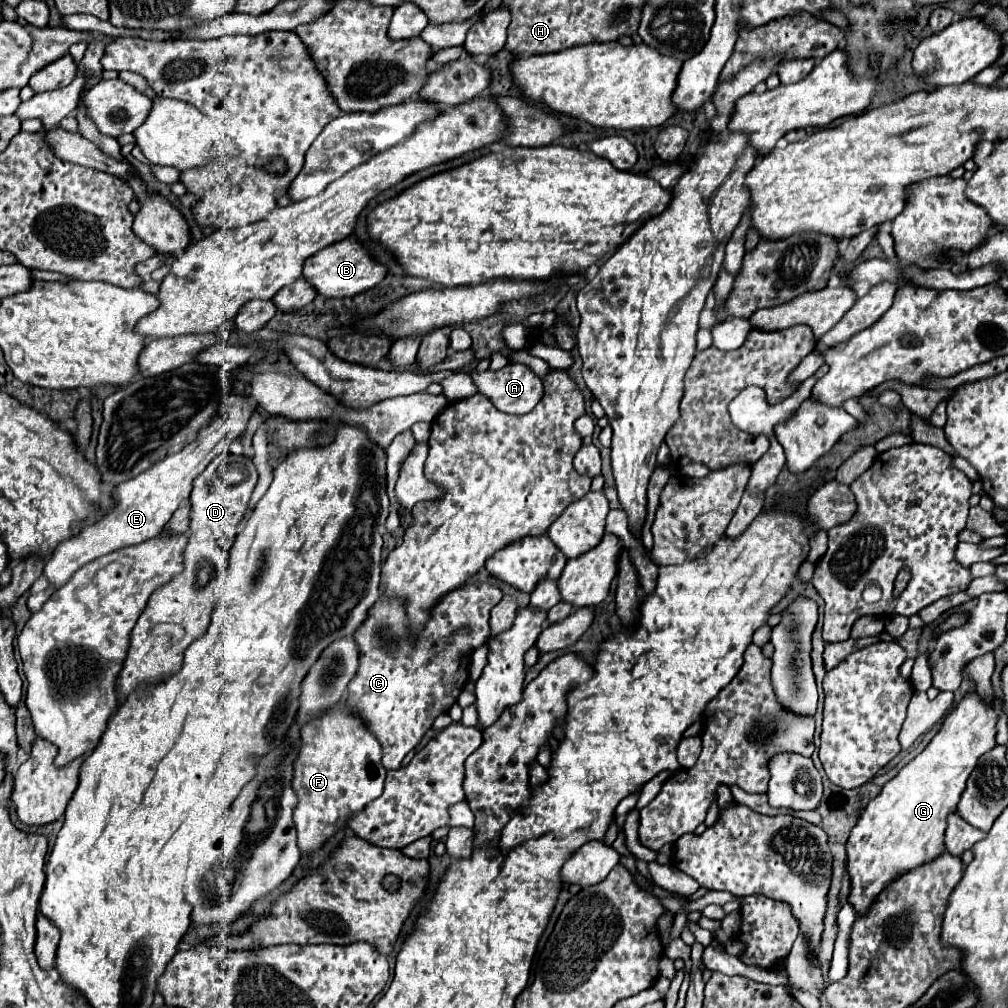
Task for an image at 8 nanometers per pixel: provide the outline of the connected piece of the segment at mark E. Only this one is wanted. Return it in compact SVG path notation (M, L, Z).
M236 393L226 395L214 419L206 427L202 427L196 439L184 445L180 453L168 455L166 459L154 463L148 471L142 471L140 475L116 485L114 489L116 507L108 515L104 515L98 523L86 527L78 537L60 543L60 547L56 547L56 551L46 561L44 575L50 579L50 585L62 587L86 563L106 553L112 553L116 549L138 545L142 541L156 537L164 529L164 525L170 521L178 505L190 497L192 481L206 469L206 465L216 455L224 453L230 447L230 443L244 433L254 409L256 405L250 399L250 395L236 395Z

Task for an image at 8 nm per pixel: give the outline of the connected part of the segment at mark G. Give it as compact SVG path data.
M966 693L944 717L940 731L928 747L892 781L888 781L880 795L866 805L846 843L846 867L850 875L848 903L854 907L856 917L866 915L876 897L900 875L942 855L946 849L946 819L956 811L966 779L978 759L996 745L996 723L998 713L994 703L986 703L978 693Z

